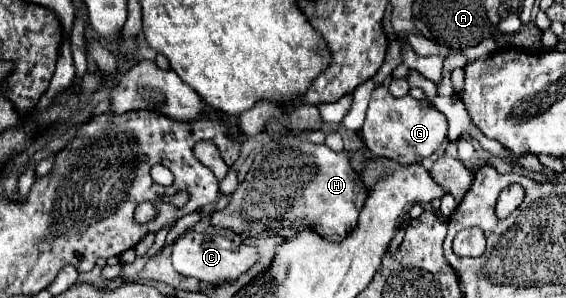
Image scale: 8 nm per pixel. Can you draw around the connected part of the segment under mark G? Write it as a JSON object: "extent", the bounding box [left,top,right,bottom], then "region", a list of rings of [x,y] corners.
{"extent":[360,85,448,165],"region":[[[380,85],[372,91],[366,121],[360,129],[360,139],[364,147],[374,155],[382,155],[394,159],[400,165],[408,165],[420,163],[424,157],[432,155],[444,141],[446,131],[448,131],[446,117],[430,103],[412,99],[410,95],[396,99],[384,85]]]}

